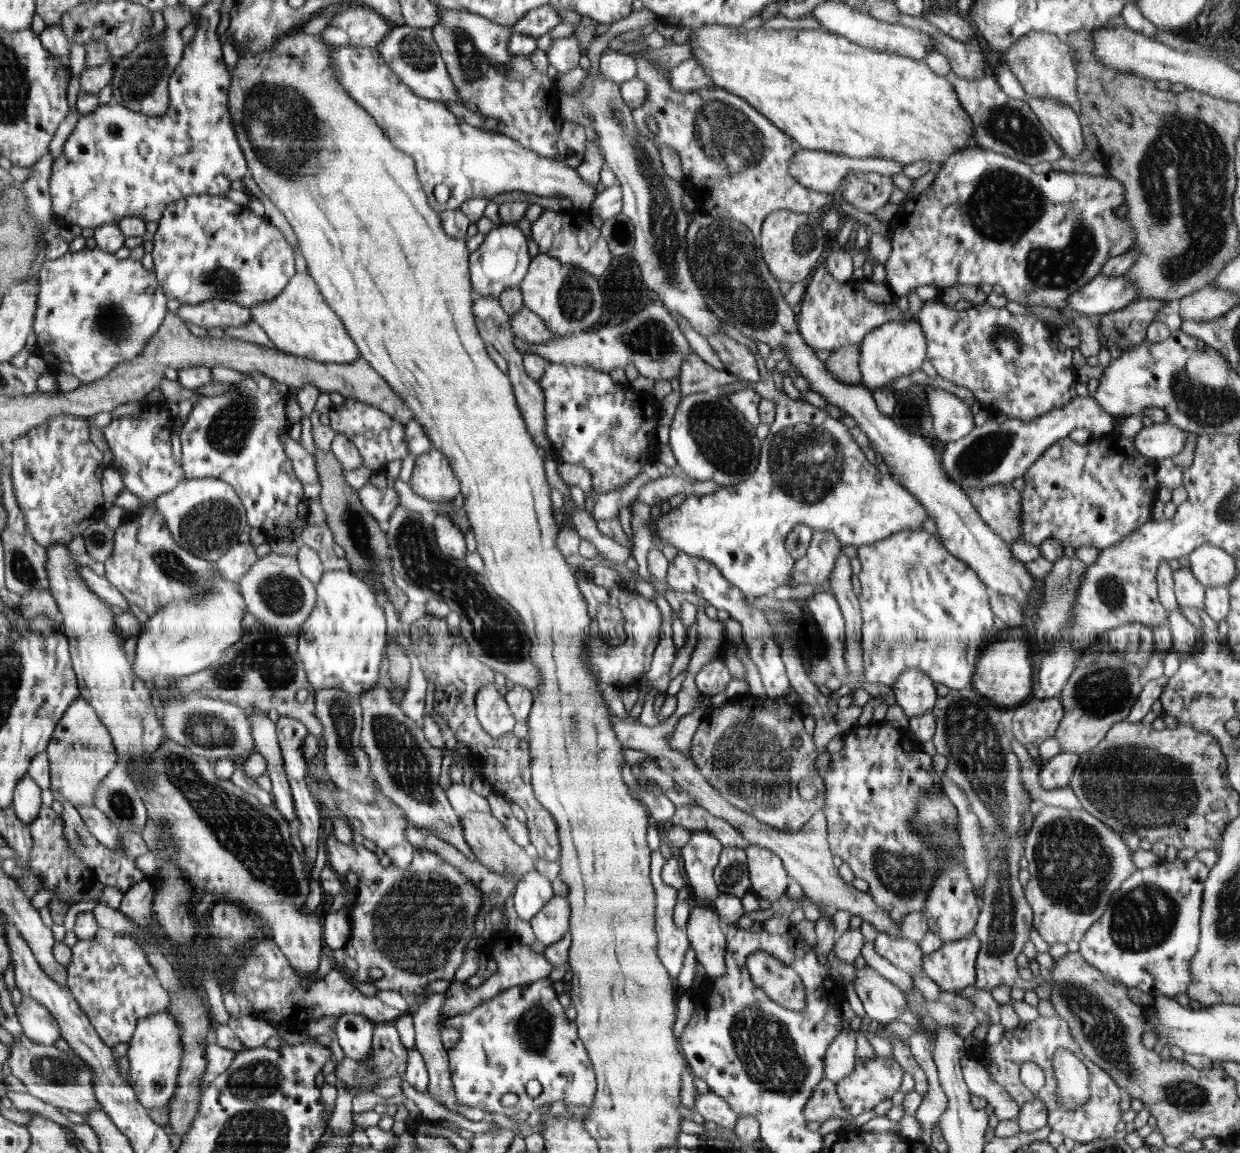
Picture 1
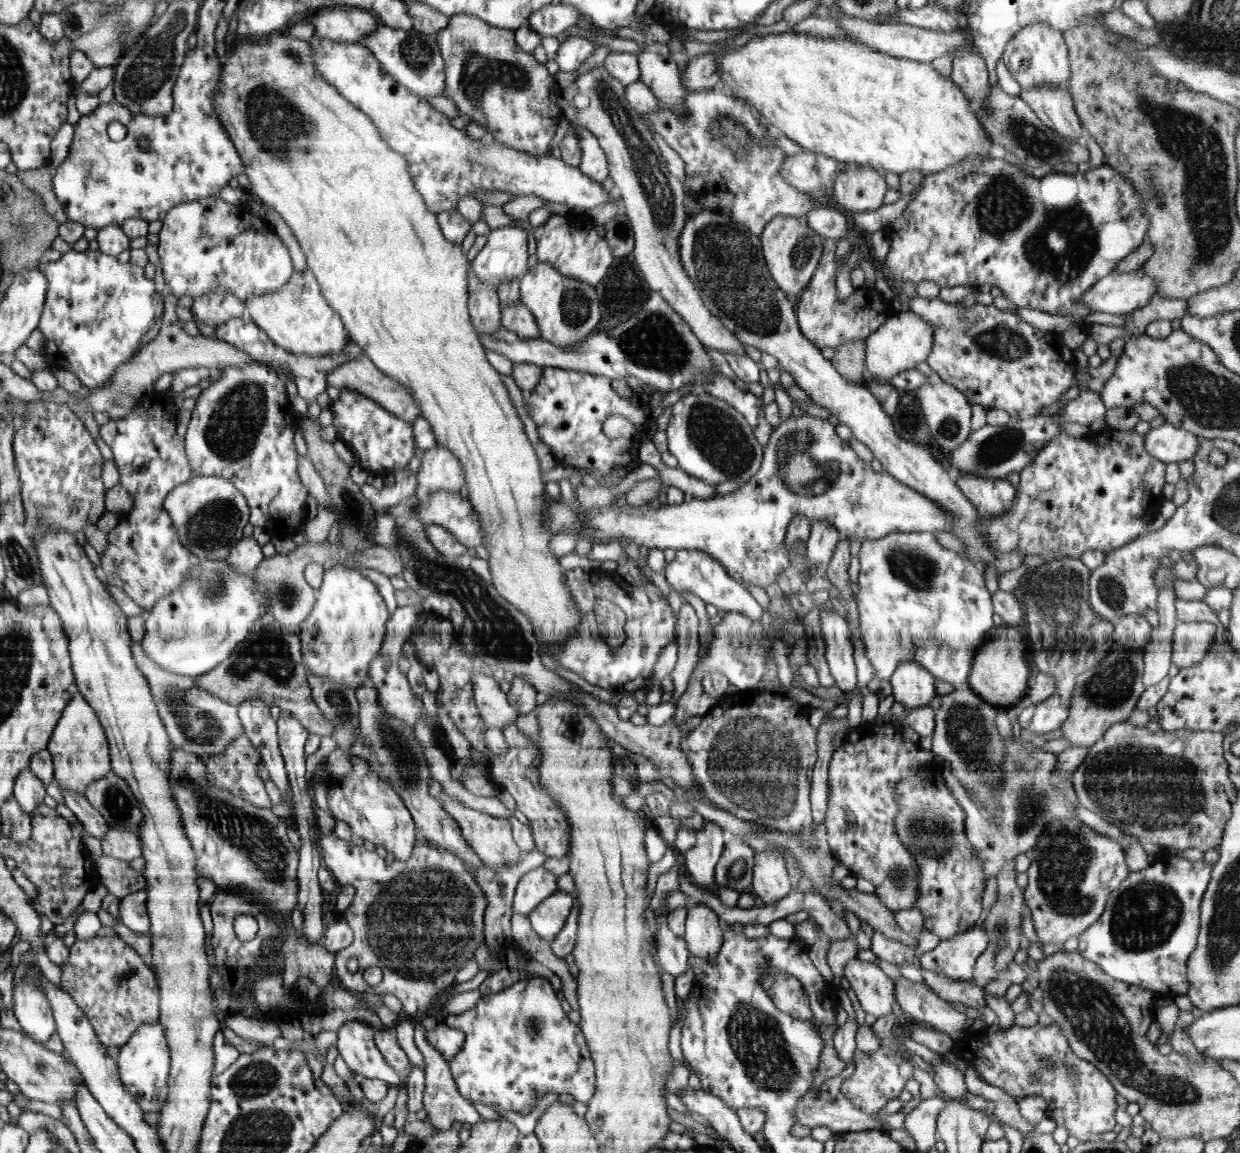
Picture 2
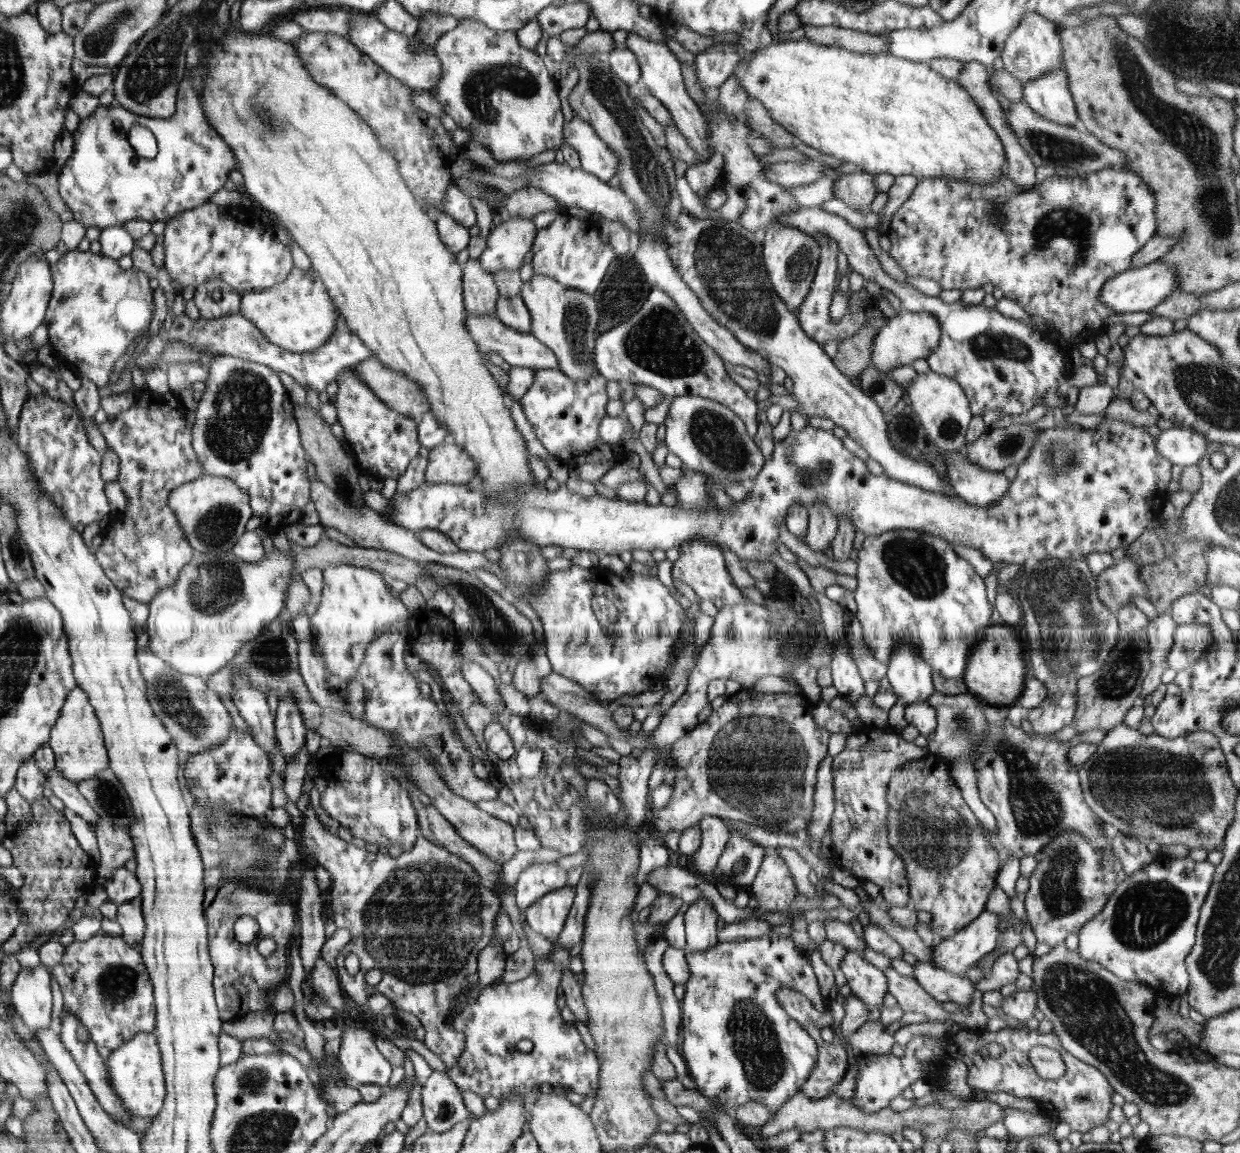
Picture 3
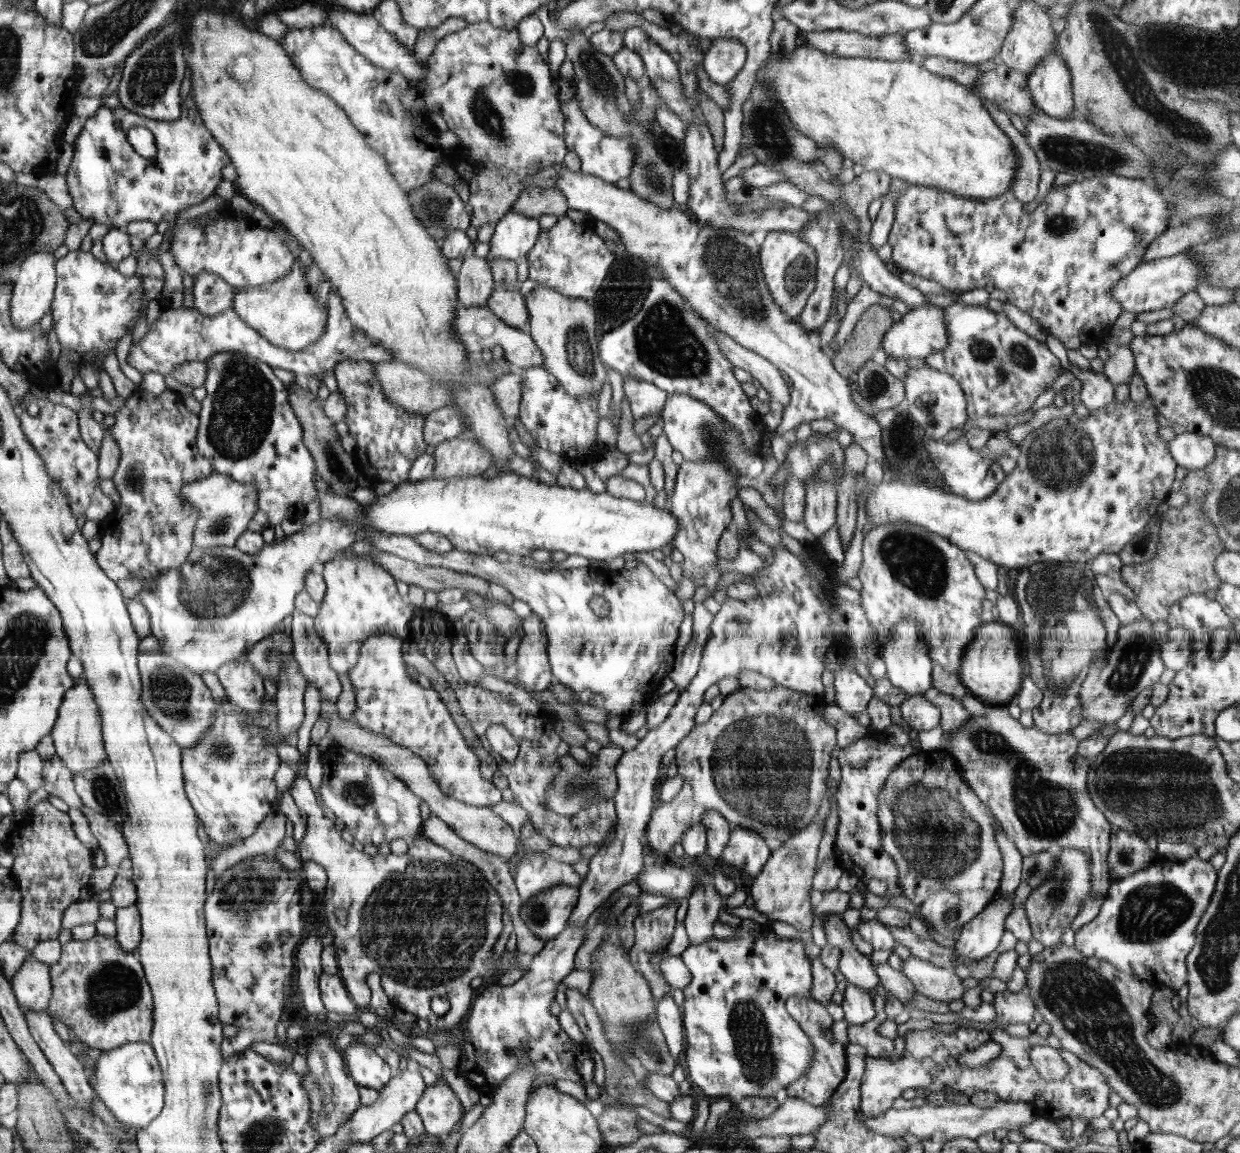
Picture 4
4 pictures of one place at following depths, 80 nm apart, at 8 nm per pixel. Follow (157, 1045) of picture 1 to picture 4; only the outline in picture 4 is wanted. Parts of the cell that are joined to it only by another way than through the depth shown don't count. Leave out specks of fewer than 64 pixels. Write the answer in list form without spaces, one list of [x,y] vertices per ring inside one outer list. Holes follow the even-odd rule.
[[[140,1041],[103,1051],[92,1066],[88,1076],[95,1098],[101,1100],[120,1122],[131,1126],[130,1133],[136,1134],[138,1129],[148,1127],[161,1114],[165,1106],[164,1073],[156,1050],[148,1042]]]

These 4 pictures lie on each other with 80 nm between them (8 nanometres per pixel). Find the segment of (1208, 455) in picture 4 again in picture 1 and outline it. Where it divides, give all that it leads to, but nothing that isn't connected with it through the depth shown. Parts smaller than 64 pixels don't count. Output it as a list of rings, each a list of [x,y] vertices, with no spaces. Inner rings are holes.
[[[1172,423],[1146,426],[1133,436],[1137,451],[1155,461],[1172,458],[1186,447],[1188,432],[1181,430]]]

